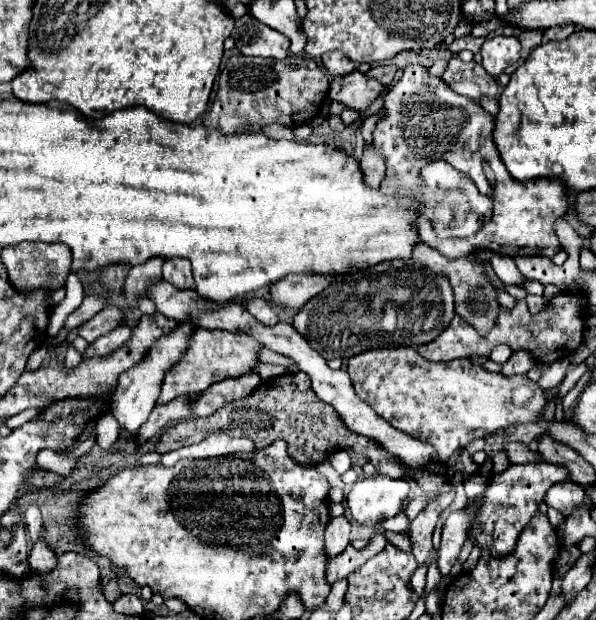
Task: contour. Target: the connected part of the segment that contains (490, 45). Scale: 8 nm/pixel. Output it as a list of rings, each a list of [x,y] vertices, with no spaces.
[[[494,36],[492,40],[486,40],[482,46],[482,66],[484,70],[498,78],[510,64],[520,60],[522,48],[520,40],[516,36]]]

